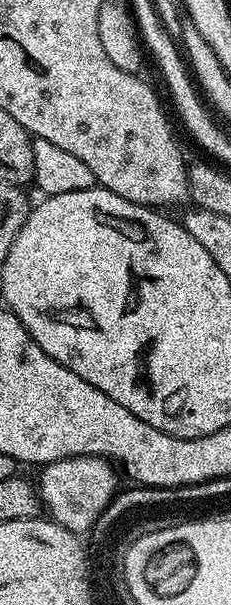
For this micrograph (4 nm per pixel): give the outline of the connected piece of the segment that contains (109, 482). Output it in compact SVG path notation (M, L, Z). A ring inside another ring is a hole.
M77 455L45 464L36 478L36 490L45 514L64 529L75 533L89 532L94 522L120 490L115 464L98 455Z

